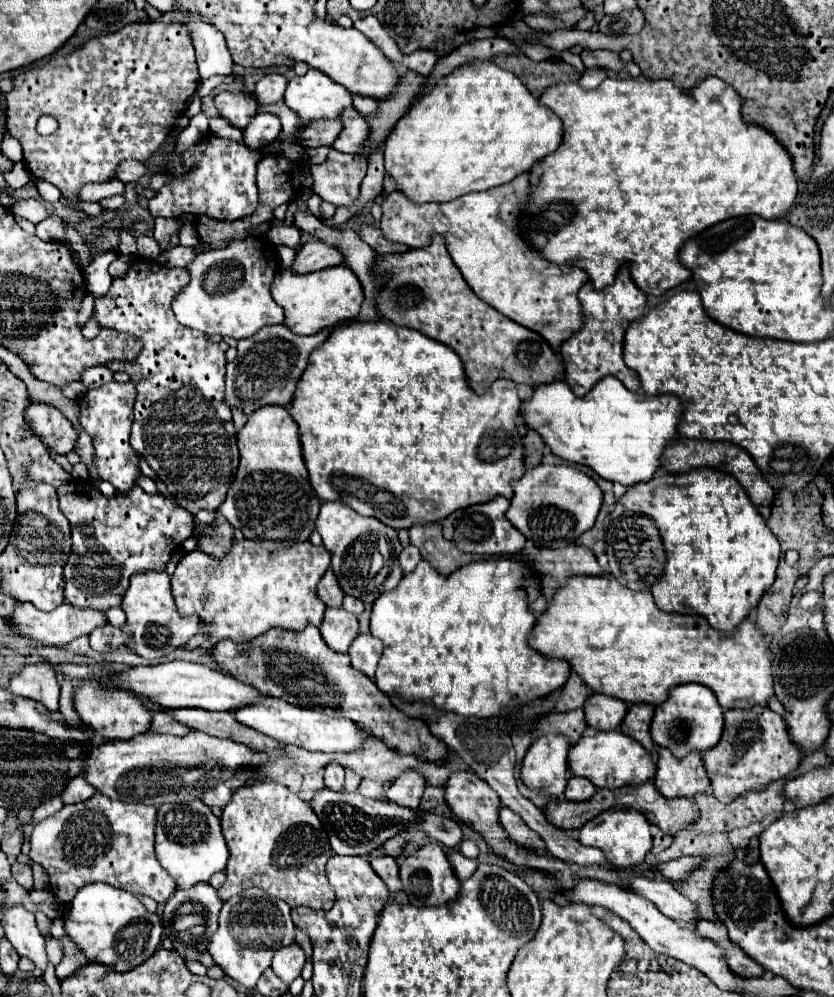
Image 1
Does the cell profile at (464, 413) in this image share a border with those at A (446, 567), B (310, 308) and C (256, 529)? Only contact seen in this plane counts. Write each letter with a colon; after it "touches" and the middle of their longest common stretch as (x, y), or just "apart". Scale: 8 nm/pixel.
A: touches (423, 522)
B: touches (345, 322)
C: touches (302, 455)

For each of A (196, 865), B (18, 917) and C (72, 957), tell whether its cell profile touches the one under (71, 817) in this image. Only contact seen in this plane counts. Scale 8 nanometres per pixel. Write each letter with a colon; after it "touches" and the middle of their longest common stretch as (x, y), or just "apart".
A: touches (156, 853)
B: apart
C: apart

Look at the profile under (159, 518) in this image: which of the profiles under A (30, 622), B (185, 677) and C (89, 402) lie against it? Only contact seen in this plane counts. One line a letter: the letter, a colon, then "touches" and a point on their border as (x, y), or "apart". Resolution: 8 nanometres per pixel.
A: touches (85, 608)
B: apart
C: touches (126, 492)

